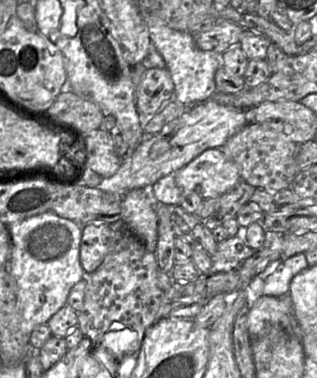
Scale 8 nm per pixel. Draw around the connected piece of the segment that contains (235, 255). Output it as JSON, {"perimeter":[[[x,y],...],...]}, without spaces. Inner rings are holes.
{"perimeter":[[[238,236],[229,237],[218,243],[217,253],[212,257],[210,274],[235,271],[254,252],[255,250]]]}

